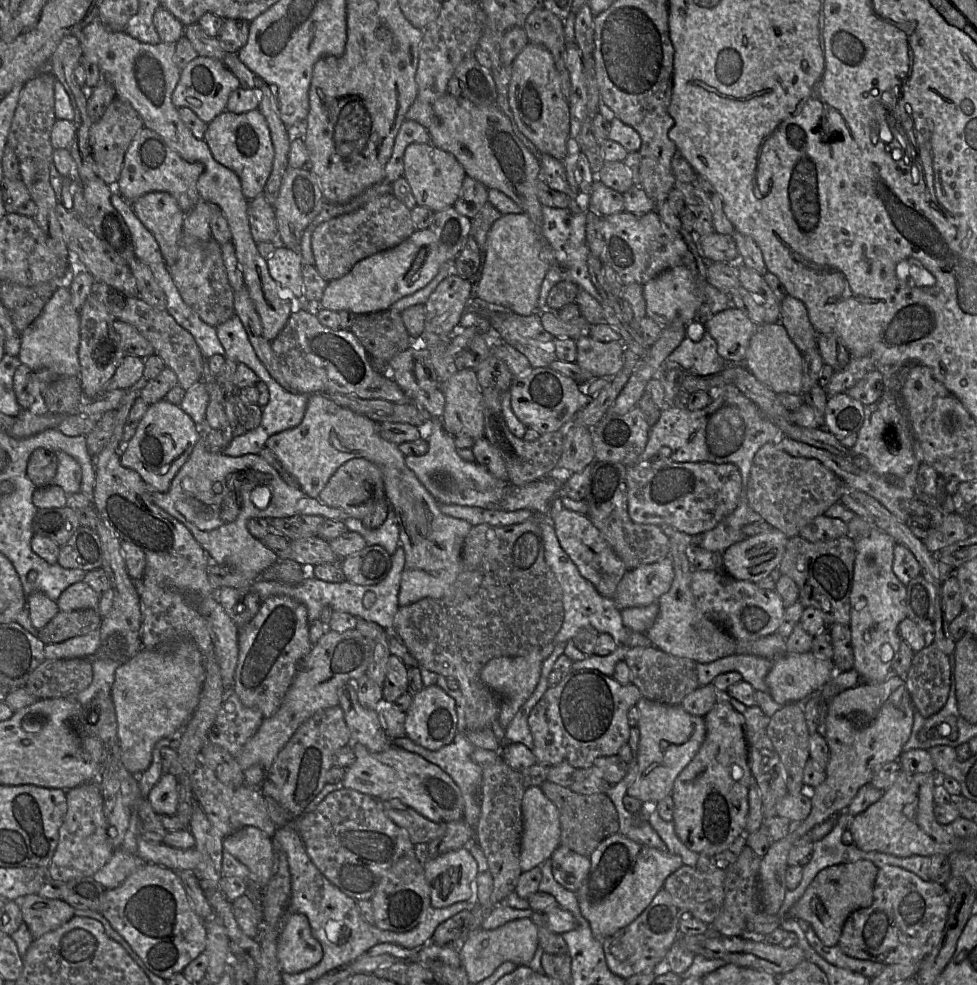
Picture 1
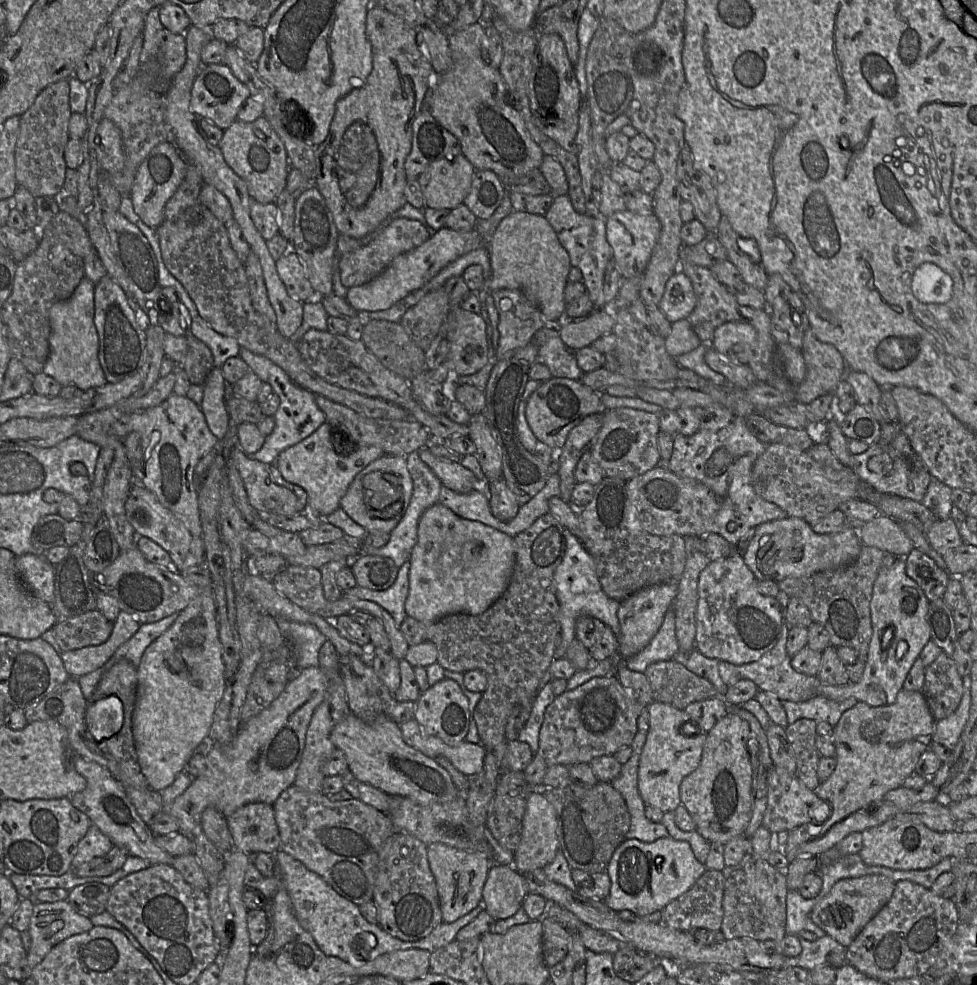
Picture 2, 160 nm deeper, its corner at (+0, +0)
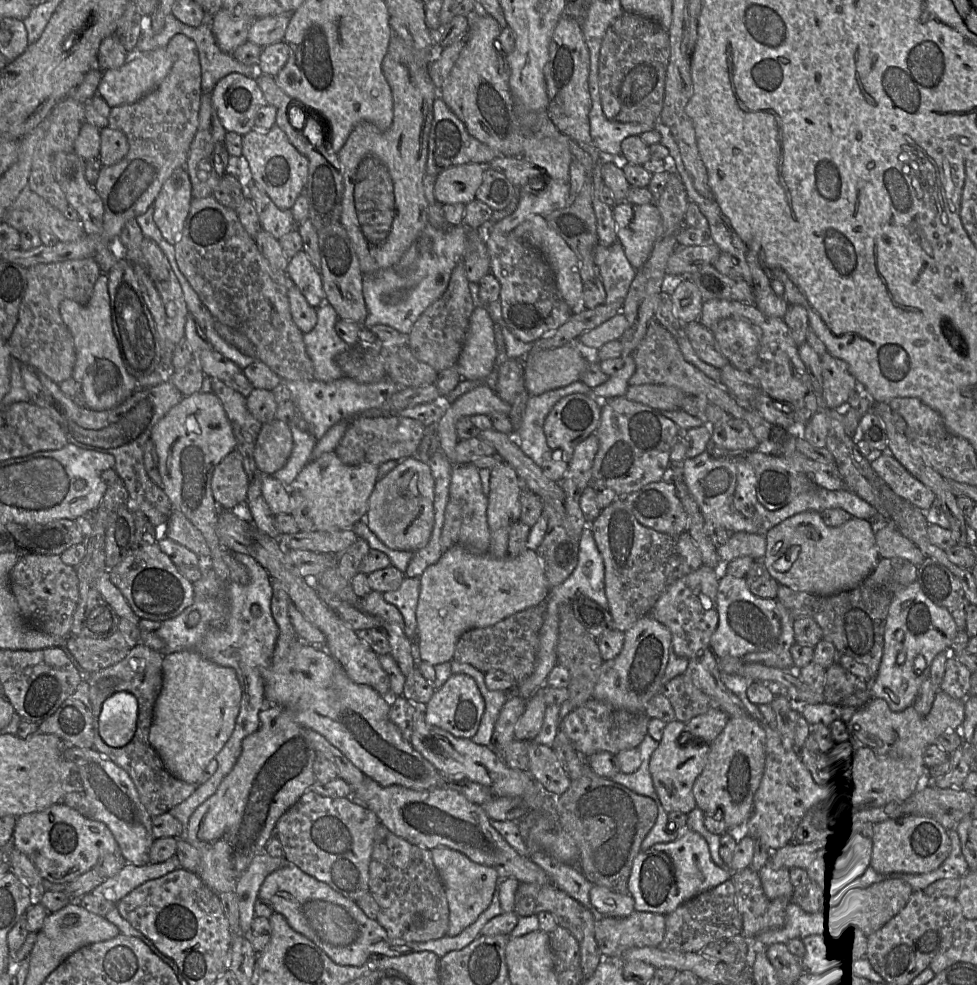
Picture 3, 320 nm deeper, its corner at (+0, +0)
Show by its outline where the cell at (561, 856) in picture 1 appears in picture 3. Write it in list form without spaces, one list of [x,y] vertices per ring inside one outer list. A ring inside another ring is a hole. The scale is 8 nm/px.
[[[593,885],[589,898],[593,912],[598,916],[627,917],[634,912],[631,895],[613,892],[604,886]]]

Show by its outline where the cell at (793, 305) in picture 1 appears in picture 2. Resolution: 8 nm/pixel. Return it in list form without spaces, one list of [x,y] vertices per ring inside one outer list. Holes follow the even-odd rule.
[[[810,328],[803,333],[802,355],[807,373],[796,388],[796,401],[808,405],[822,395],[834,393],[848,368],[841,353],[832,344],[820,341]]]

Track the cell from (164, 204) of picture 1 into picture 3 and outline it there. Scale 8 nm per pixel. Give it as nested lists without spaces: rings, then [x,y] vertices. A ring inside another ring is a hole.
[[[211,93],[203,94],[201,97],[198,129],[190,145],[184,166],[191,182],[193,199],[211,196],[221,178],[226,174],[229,159],[231,158],[224,144],[226,133],[227,130],[222,125],[212,103]]]

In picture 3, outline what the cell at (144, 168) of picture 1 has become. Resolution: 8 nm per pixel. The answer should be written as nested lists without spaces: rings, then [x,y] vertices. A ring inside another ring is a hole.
[[[185,168],[175,169],[152,205],[153,220],[169,244],[174,245],[179,239],[192,200],[189,175]]]

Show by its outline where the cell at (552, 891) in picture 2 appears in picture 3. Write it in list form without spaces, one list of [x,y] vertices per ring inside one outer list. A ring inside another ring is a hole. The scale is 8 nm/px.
[[[364,777],[352,792],[367,803],[393,834],[409,843],[429,850],[447,847],[467,856],[473,862],[495,869],[500,879],[514,878],[519,883],[553,884],[550,876],[529,857],[519,855],[491,825],[491,819],[480,805],[470,802],[455,790],[432,788],[412,790],[402,786],[381,786]]]

